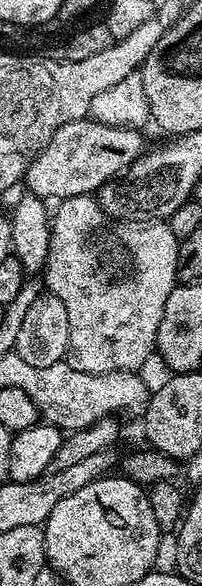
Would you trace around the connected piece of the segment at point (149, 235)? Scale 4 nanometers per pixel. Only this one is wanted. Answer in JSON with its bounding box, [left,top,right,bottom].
[44,195,179,374]

